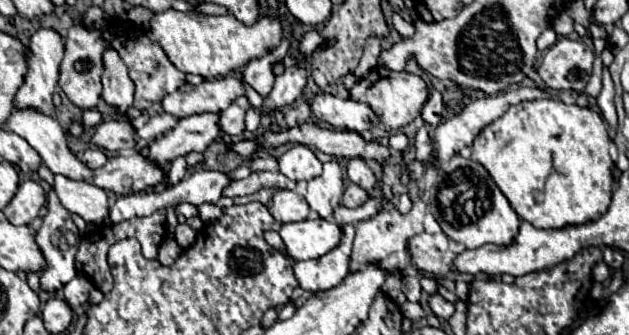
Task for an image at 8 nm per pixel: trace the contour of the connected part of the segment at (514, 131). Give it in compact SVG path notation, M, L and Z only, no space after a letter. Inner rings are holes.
M539 98L511 106L499 120L483 128L473 142L471 158L487 168L499 190L523 220L535 224L535 228L563 228L567 224L595 220L607 212L613 188L613 160L609 156L609 146L611 140L605 122L597 112L577 104L567 106L559 100Z

